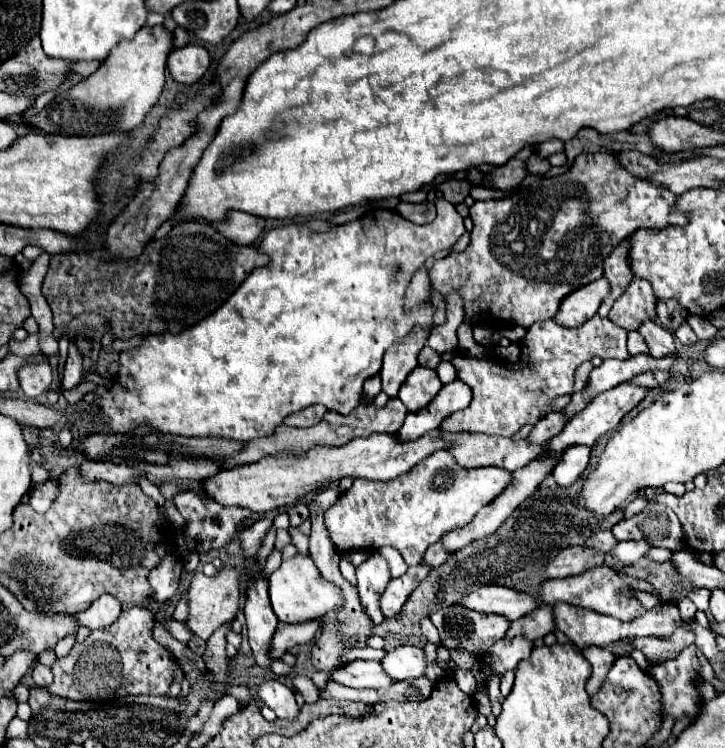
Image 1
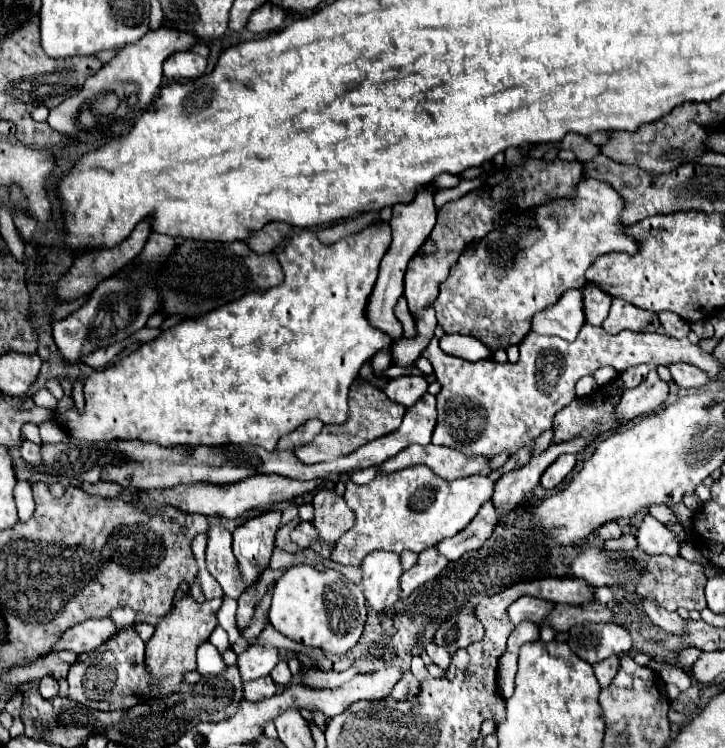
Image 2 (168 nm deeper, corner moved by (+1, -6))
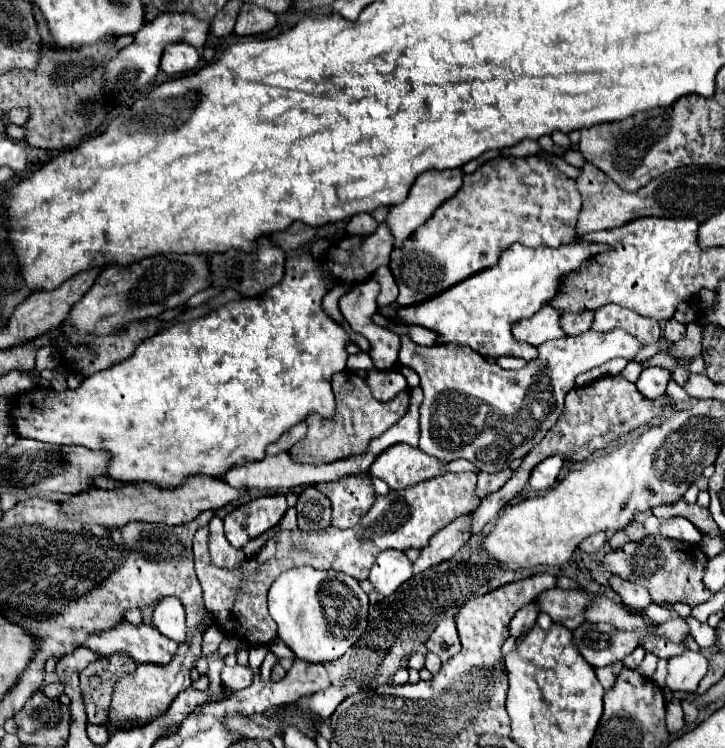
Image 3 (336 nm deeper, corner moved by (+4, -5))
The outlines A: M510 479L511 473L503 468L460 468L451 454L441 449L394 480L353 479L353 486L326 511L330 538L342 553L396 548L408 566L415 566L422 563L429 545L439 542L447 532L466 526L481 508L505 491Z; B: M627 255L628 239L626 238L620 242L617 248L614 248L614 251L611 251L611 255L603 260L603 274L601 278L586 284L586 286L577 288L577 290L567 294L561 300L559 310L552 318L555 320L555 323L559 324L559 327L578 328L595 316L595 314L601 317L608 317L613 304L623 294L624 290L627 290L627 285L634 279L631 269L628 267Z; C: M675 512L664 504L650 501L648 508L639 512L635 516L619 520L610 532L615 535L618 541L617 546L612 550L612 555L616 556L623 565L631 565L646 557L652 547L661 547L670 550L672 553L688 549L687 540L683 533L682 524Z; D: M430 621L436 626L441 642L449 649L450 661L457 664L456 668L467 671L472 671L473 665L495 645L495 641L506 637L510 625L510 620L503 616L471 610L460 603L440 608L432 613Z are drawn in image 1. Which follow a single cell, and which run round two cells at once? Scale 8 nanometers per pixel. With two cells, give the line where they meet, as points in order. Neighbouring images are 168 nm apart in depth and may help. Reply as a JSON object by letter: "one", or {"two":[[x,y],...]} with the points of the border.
{"A":"one","B":{"two":[[602,277],[607,281],[610,289],[600,302],[597,313]]},"C":{"two":[[618,541],[645,539],[652,546]]},"D":{"two":[[449,649],[462,648],[470,651],[478,658]]}}

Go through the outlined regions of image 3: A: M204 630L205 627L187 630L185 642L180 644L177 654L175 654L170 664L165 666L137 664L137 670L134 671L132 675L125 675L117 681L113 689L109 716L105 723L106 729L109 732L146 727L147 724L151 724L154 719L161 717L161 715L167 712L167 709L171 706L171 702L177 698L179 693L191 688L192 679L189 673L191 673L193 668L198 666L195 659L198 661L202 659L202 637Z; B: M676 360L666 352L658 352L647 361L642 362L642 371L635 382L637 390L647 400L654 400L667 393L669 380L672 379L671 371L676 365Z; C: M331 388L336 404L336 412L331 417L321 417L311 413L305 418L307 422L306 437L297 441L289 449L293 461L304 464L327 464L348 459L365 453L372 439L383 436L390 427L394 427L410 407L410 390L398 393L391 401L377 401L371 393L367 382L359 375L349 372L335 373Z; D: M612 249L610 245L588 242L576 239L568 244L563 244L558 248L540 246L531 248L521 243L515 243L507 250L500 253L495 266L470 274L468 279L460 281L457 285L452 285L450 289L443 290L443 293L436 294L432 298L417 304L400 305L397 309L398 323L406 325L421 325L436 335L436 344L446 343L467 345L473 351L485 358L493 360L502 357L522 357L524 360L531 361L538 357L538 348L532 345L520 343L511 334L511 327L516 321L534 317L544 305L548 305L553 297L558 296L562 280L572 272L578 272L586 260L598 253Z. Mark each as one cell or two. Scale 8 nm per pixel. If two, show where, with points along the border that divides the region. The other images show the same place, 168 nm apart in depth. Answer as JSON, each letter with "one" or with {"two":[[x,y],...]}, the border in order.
{"A":"one","B":{"two":[[642,369],[651,365],[660,365],[669,372]]},"C":"one","D":"one"}

